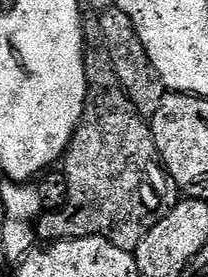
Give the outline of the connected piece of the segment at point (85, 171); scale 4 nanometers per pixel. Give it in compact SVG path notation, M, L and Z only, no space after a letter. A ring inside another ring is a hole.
M84 19L83 42L87 105L71 139L71 146L61 161L61 171L68 182L67 204L62 211L48 212L39 217L37 236L43 242L100 236L113 246L134 250L139 247L141 238L145 238L145 234L149 234L149 230L157 226L157 222L161 222L165 214L173 211L181 199L181 193L171 181L167 169L159 159L158 152L155 151L150 123L136 112L127 95L123 93L123 87L117 82L113 62L109 62L109 54L101 38L98 19Z

